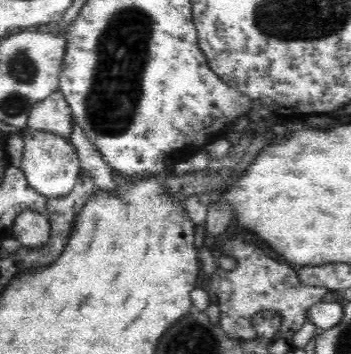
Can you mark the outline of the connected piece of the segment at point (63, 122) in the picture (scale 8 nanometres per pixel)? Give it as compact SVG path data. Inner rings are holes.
M60 88L38 102L29 112L27 121L27 127L33 130L59 134L66 139L74 124L71 107Z

